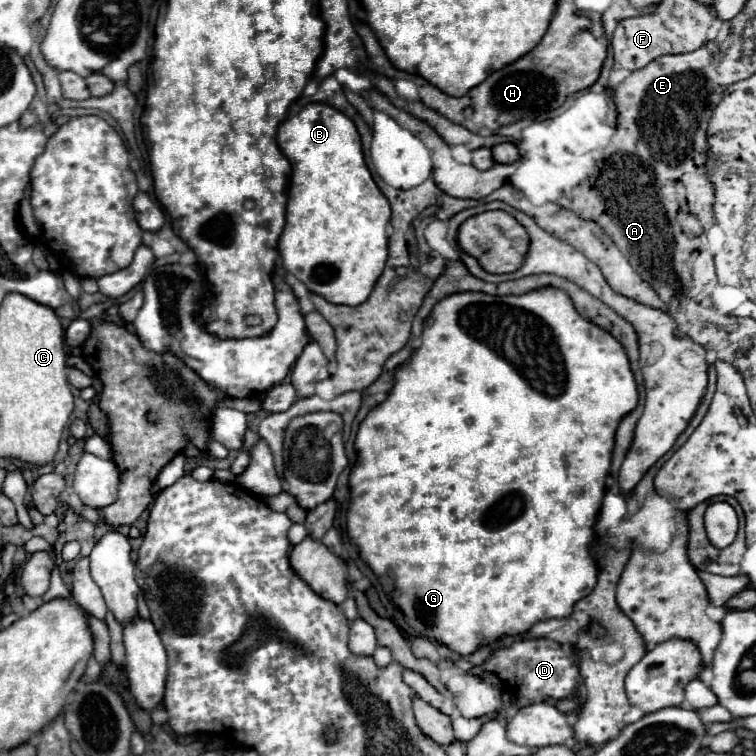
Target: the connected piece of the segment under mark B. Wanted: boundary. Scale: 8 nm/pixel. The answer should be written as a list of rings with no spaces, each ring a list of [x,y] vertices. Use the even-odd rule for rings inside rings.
[[[307,104],[295,118],[289,118],[279,126],[277,144],[293,168],[287,200],[287,224],[277,244],[285,270],[301,280],[309,292],[319,294],[331,304],[363,304],[385,268],[391,208],[365,164],[355,124],[329,104]]]

